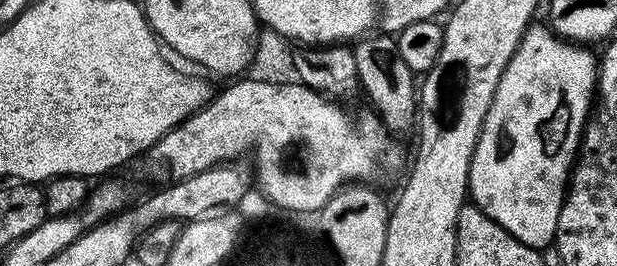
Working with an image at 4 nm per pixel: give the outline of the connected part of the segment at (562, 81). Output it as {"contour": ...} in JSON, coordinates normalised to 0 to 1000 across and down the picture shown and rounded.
{"contour":[[[864,86],[857,94],[856,113],[849,124],[849,143],[840,162],[827,237],[814,267],[814,297],[807,312],[807,342],[801,342],[797,398],[784,451],[784,474],[778,496],[778,519],[762,613],[759,718],[763,752],[789,816],[801,823],[801,838],[807,838],[822,876],[838,891],[849,921],[861,921],[864,936],[880,940],[900,910],[904,808],[911,793],[917,752],[917,714],[922,707],[924,654],[943,541],[947,474],[953,466],[953,444],[963,410],[963,368],[969,350],[969,214],[968,203],[959,203],[953,184],[958,180],[948,177],[940,162],[917,154],[914,143],[906,139],[903,124],[895,120],[887,90],[874,94],[874,86]]]}

